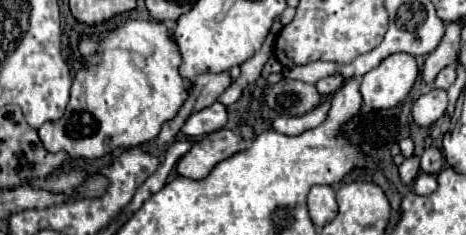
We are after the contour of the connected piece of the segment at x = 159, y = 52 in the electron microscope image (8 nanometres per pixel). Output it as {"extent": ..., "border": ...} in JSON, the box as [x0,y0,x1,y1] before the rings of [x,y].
{"extent":[38,20,190,158],"border":[[[124,20],[104,32],[86,34],[78,38],[78,52],[82,54],[82,68],[72,80],[70,102],[64,116],[56,122],[46,122],[38,128],[42,144],[50,152],[66,150],[72,158],[100,158],[114,148],[134,148],[148,140],[154,140],[160,126],[176,116],[184,100],[188,98],[190,84],[178,74],[180,50],[164,22]]]}

